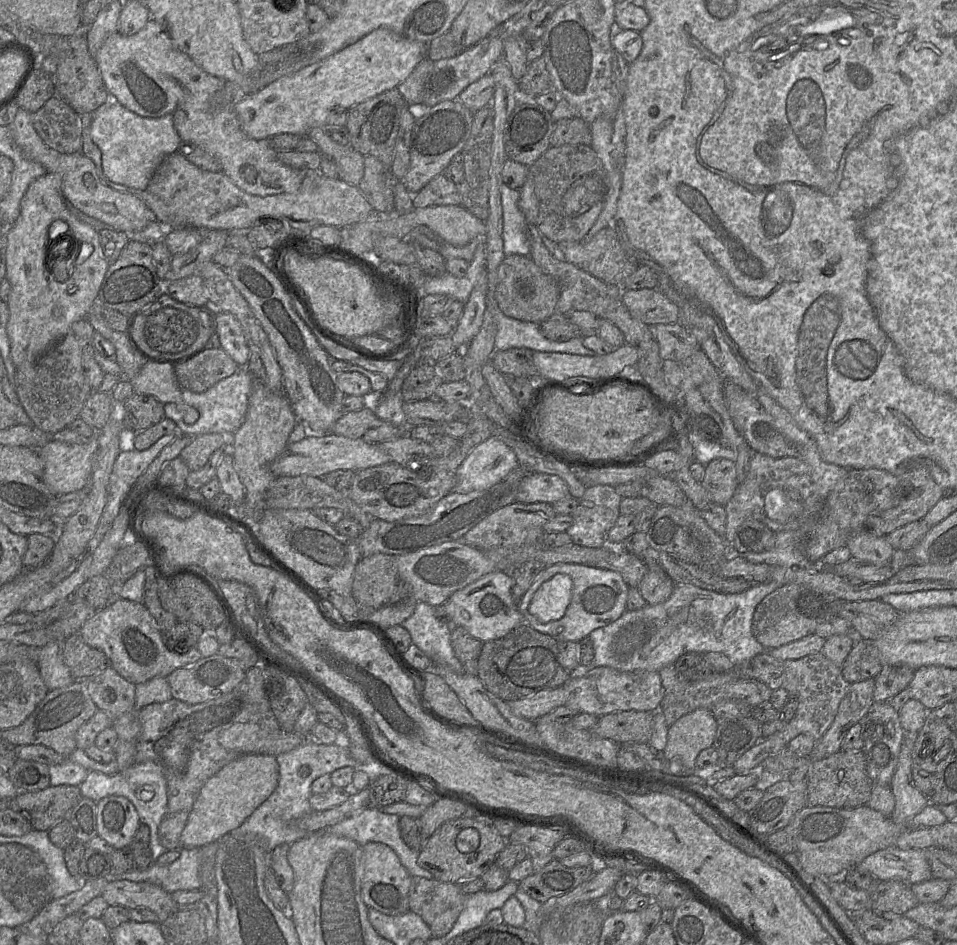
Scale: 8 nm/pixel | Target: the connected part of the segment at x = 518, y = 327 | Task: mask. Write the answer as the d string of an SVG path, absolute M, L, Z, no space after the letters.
M494 303L494 320L497 328L494 345L497 351L526 348L533 352L596 356L596 353L583 345L583 337L572 338L566 342L548 340L542 335L540 324L507 317L497 303Z

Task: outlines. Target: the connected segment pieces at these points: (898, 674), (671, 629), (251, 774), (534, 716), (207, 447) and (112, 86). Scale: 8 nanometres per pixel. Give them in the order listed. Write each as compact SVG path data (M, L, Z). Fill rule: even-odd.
M883 665L874 679L874 703L888 702L892 697L906 689L913 678L914 669L907 666Z
M780 583L755 584L741 593L727 594L703 589L691 584L677 584L669 598L656 605L646 604L638 610L625 610L614 622L593 630L588 638L593 643L594 659L592 667L610 667L621 672L646 670L659 672L663 667L672 665L685 653L720 652L726 655L735 667L766 652L752 634L752 619L757 605L771 592L779 588Z
M243 754L225 765L201 788L181 833L180 848L201 848L240 827L275 791L279 764L270 754Z
M565 686L541 690L526 698L507 702L511 711L524 719L535 721L553 709L565 705L568 695Z
M209 433L196 436L192 442L180 453L190 471L200 470L208 462L210 456L218 449L224 447L228 437L222 433Z
M149 19L134 35L124 36L118 31L113 33L98 50L95 61L111 98L142 117L158 118L171 115L182 144L201 147L215 156L222 165L221 172L244 192L271 196L294 193L301 188L308 173L282 163L278 159L278 151L271 146L270 139L255 140L245 134L234 111L234 105L221 102L225 81L207 73L186 53L176 49L164 25Z

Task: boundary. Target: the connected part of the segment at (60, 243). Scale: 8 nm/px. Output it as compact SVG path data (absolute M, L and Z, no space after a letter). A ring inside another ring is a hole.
M46 172L43 176L32 182L27 188L21 203L20 203L20 215L17 220L11 226L6 226L5 234L5 256L6 256L6 280L11 284L11 294L8 301L9 319L7 323L7 335L10 341L10 354L11 360L18 368L25 363L34 363L37 359L43 355L52 344L61 339L69 331L71 325L74 322L85 319L91 306L95 302L103 278L108 270L109 263L105 260L98 232L90 225L82 222L72 211L71 207L66 202L62 192L62 179L60 175L52 172ZM73 242L72 253L68 243Z

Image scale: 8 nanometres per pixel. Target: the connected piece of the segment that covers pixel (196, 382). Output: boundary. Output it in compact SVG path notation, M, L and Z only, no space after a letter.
M222 349L202 351L196 357L174 365L181 389L203 393L233 375L240 366Z

